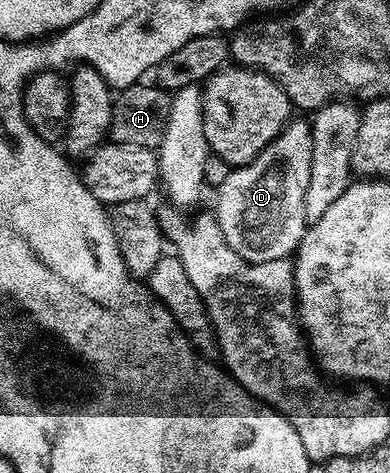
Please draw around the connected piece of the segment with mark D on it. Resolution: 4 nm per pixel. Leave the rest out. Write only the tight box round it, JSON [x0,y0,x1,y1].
[213,119,313,264]

